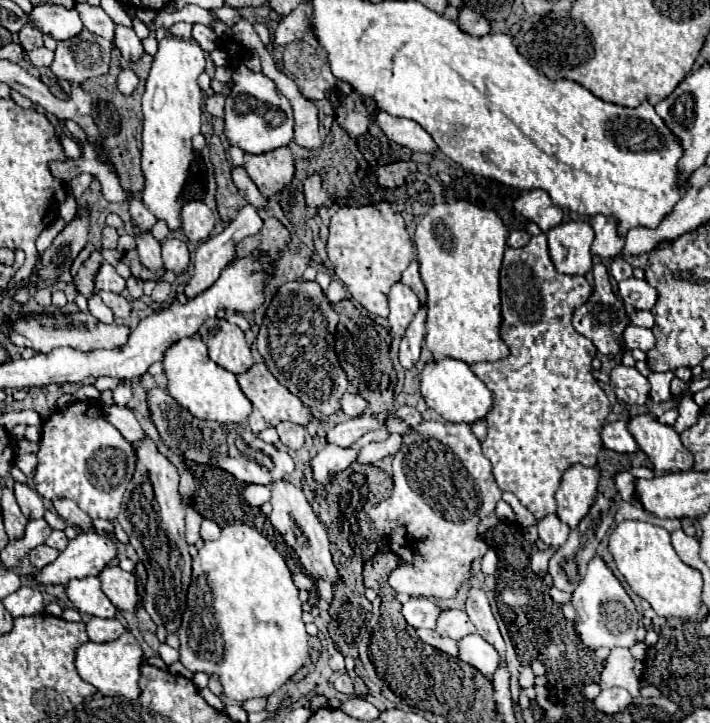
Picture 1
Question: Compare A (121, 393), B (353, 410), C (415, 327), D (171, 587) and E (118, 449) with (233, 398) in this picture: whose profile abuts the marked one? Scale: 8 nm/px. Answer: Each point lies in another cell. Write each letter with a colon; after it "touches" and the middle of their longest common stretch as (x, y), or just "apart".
A: apart
B: apart
C: apart
D: apart
E: apart

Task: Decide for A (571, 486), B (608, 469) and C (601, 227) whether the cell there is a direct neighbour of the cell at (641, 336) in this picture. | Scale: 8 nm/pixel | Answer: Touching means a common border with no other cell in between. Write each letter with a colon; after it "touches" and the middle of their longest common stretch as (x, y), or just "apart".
A: apart
B: apart
C: apart

